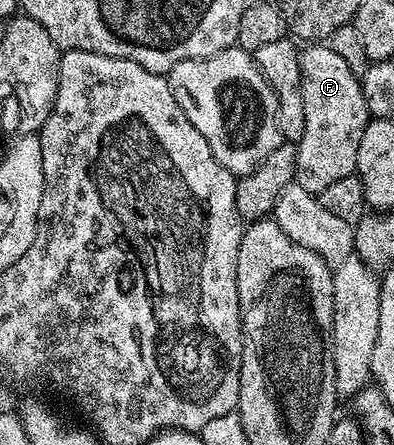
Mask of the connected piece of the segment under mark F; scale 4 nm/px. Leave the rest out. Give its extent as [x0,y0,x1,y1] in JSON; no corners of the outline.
[294,42,372,194]

